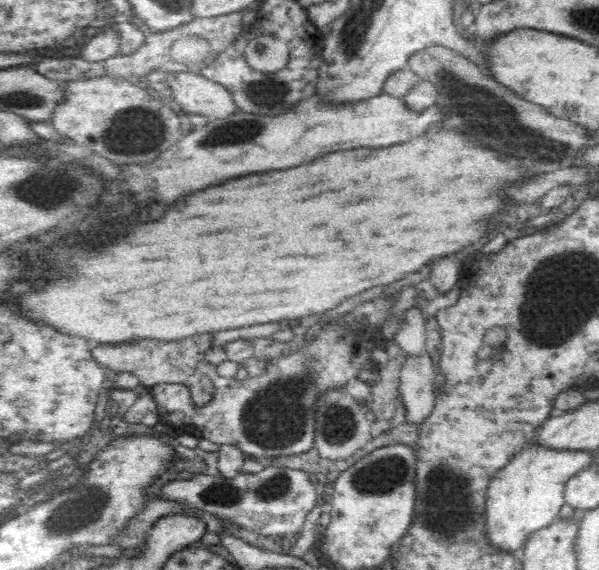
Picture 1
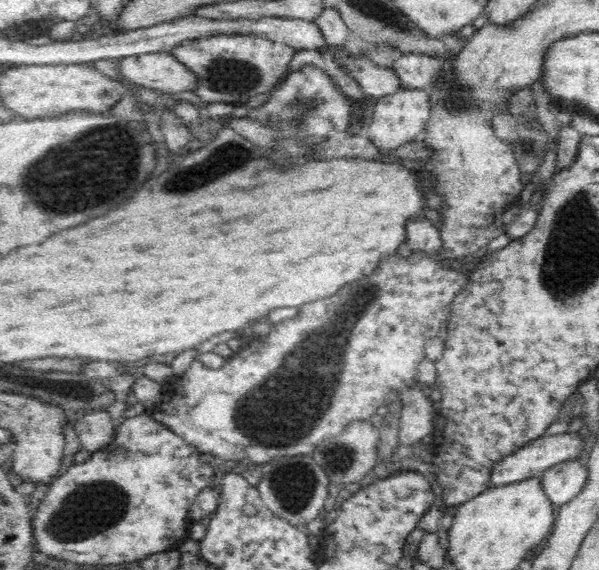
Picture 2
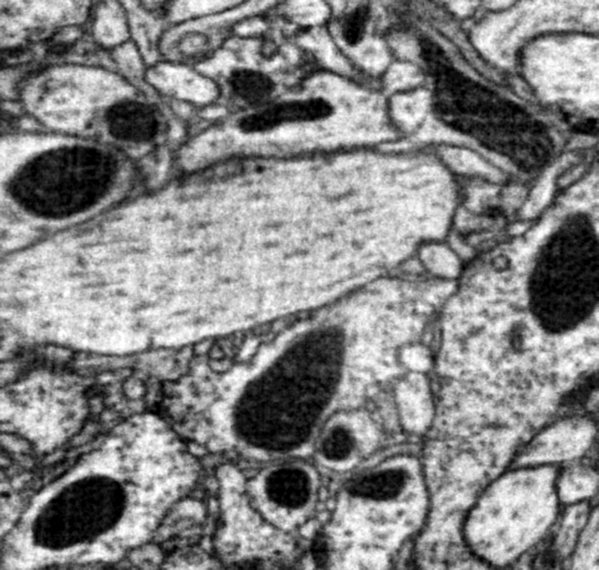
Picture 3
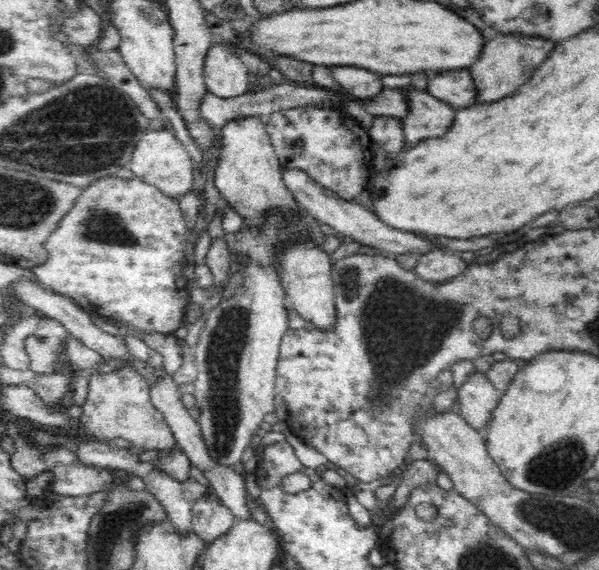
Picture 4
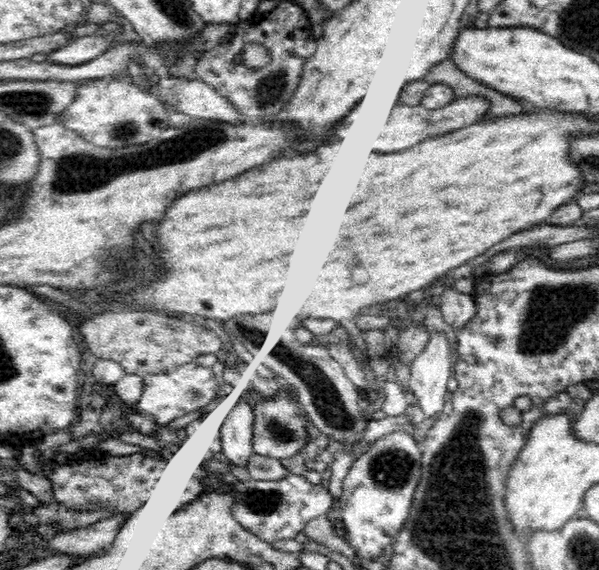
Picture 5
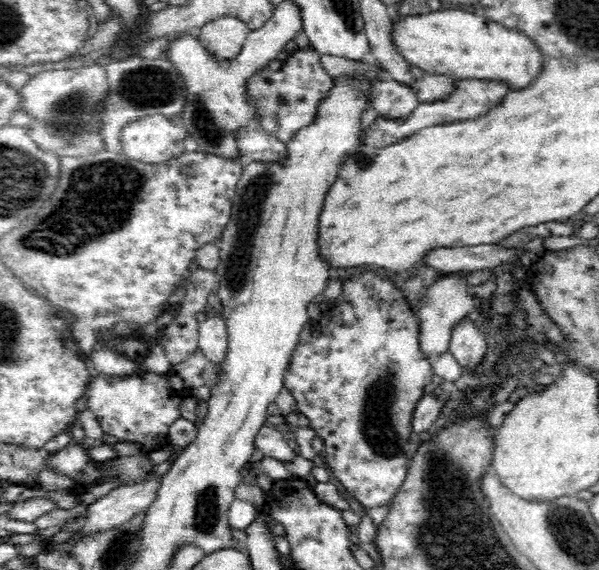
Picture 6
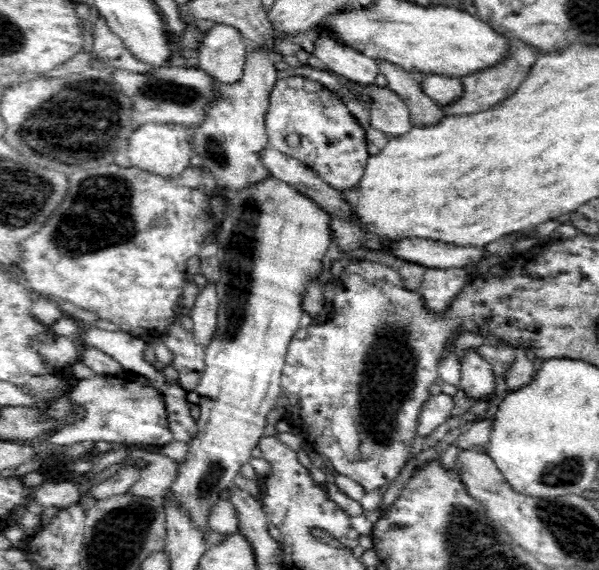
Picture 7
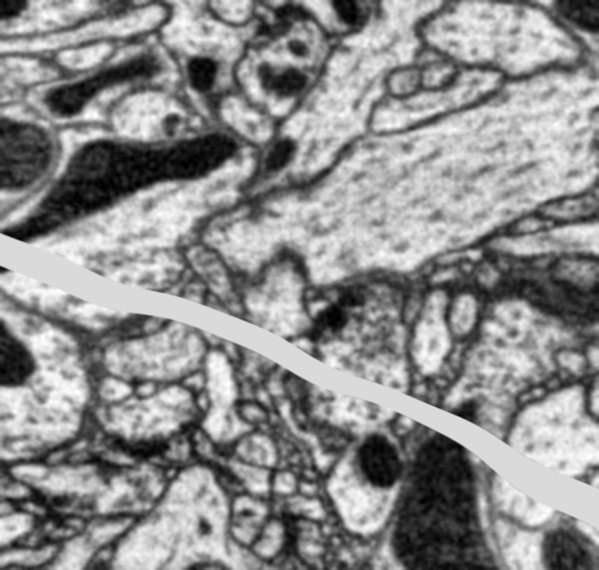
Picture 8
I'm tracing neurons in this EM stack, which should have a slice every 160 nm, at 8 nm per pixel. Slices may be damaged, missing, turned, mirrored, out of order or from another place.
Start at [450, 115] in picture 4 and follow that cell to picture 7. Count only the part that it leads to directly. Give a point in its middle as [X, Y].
[425, 112]

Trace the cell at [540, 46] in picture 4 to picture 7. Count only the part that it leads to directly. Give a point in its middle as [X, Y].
[483, 91]

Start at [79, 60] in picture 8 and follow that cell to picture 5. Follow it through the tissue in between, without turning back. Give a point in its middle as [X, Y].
[84, 50]

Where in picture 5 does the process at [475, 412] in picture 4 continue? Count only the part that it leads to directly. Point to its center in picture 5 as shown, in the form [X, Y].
[458, 309]

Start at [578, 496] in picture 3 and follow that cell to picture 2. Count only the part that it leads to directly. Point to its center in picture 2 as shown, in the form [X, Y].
[561, 483]

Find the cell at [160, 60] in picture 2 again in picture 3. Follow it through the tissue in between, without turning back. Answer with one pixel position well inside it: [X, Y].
[177, 80]

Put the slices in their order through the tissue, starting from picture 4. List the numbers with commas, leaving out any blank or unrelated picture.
4, 7, 6, 8, 5, 1, 3, 2

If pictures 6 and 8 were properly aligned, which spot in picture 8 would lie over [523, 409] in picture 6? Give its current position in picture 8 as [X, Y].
[526, 401]

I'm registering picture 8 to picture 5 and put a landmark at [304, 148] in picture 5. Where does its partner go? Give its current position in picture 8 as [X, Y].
[322, 146]

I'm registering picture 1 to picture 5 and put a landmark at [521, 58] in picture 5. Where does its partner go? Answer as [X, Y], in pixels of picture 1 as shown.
[513, 54]

